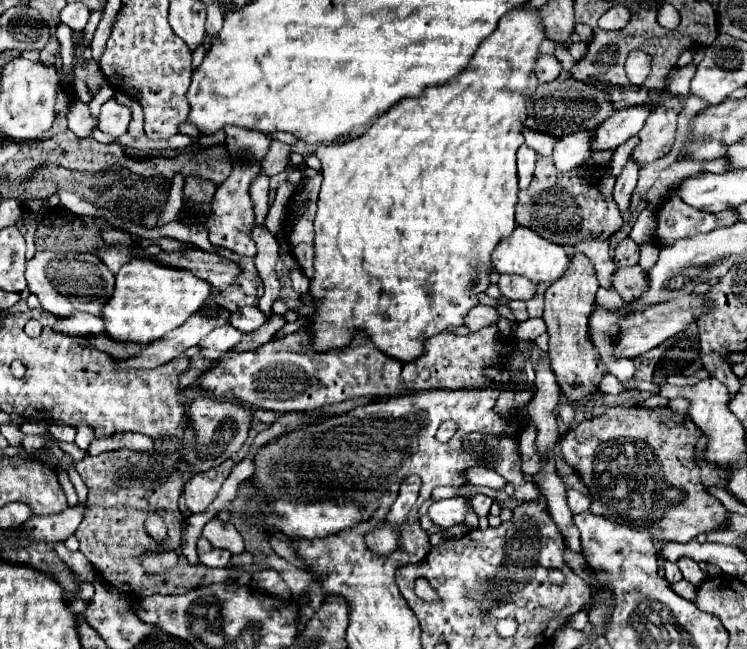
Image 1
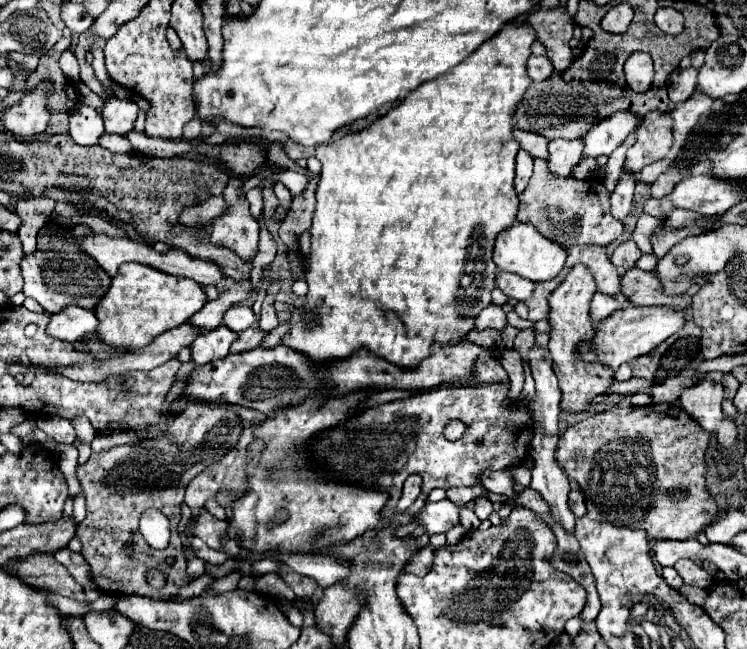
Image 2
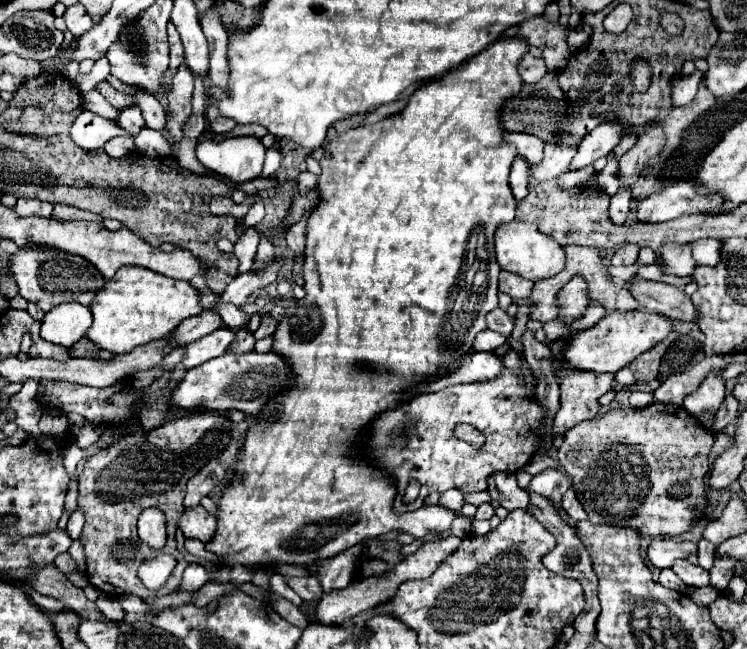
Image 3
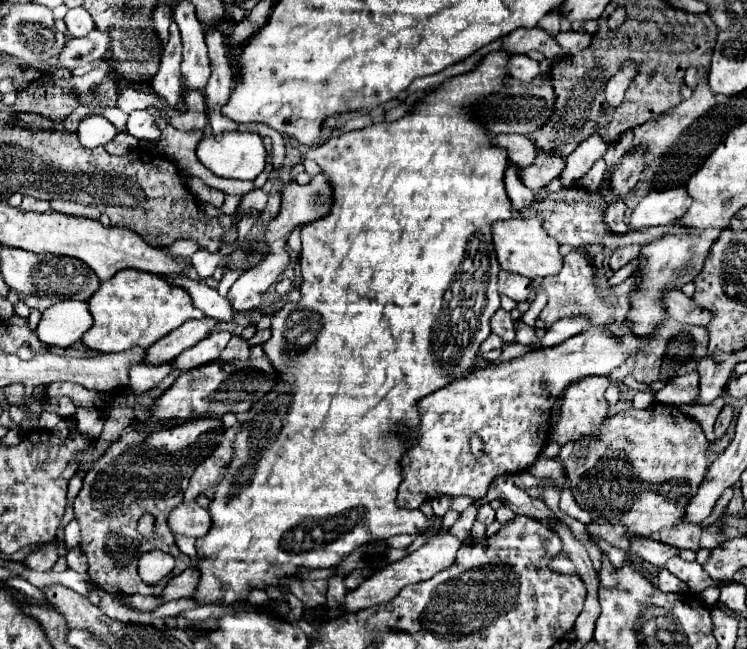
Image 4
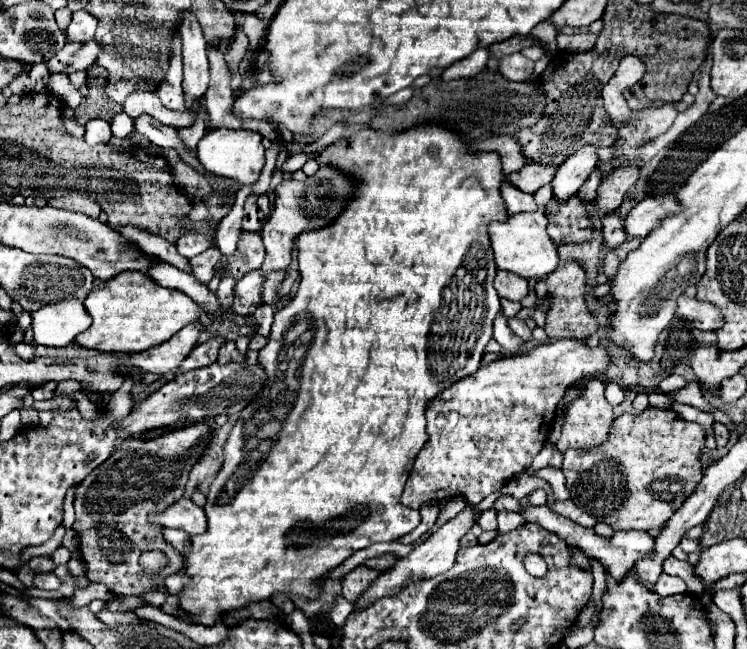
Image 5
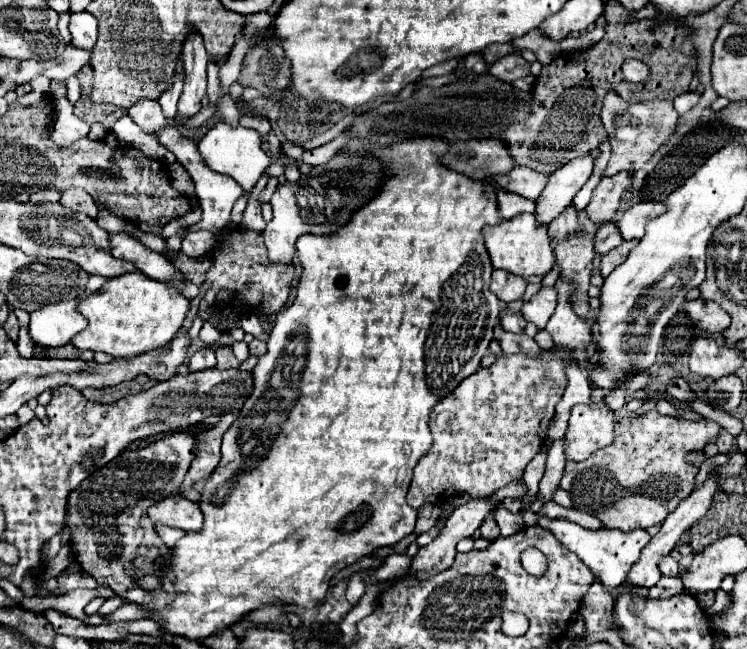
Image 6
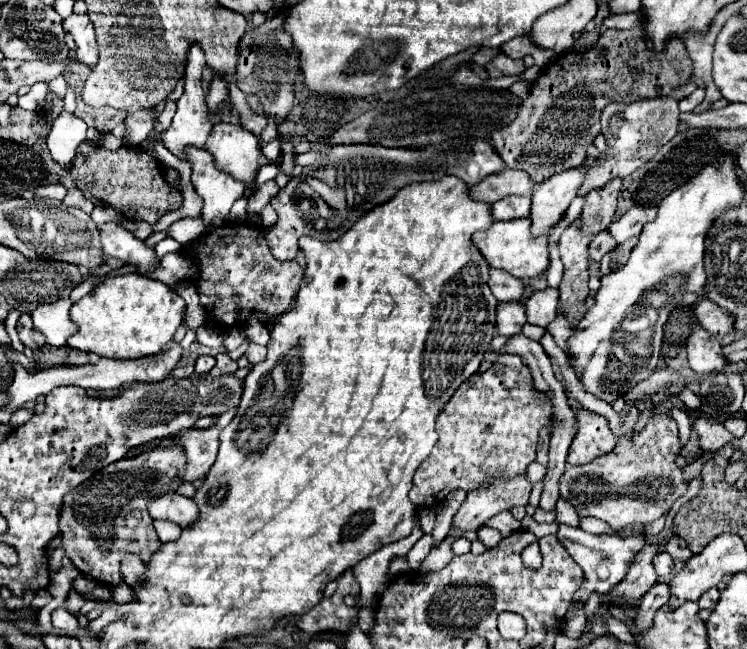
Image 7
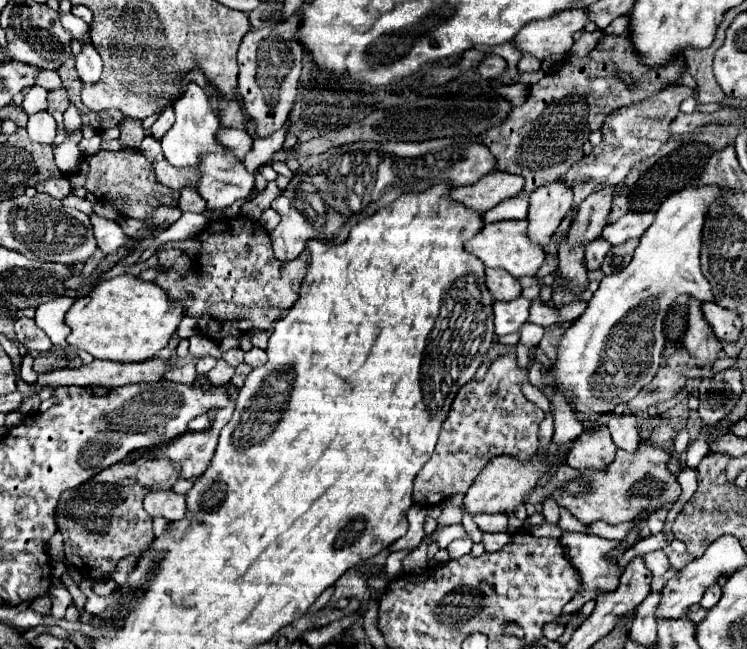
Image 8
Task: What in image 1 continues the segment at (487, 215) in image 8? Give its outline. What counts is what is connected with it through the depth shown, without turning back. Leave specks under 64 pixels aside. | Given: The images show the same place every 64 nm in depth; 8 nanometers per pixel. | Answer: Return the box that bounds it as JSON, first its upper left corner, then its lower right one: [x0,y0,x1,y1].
[518,144,538,190]

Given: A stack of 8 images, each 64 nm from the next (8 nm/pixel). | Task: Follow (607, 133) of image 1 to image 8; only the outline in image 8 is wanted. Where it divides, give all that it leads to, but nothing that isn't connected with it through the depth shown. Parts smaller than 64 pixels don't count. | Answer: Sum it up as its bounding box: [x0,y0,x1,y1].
[528,180,572,246]

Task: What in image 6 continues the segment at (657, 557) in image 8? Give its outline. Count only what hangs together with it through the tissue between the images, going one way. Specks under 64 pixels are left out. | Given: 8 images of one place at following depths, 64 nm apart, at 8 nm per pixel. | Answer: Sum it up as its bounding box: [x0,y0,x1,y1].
[658,556,682,576]

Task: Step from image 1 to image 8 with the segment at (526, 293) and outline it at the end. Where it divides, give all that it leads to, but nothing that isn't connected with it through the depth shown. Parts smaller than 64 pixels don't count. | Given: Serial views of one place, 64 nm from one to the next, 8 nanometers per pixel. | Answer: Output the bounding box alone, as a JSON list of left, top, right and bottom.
[486,268,522,302]

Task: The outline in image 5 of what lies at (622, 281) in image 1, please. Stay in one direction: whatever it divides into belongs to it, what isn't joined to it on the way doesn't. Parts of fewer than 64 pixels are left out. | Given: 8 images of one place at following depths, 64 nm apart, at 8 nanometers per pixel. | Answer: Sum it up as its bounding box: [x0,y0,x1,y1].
[676,296,724,332]

